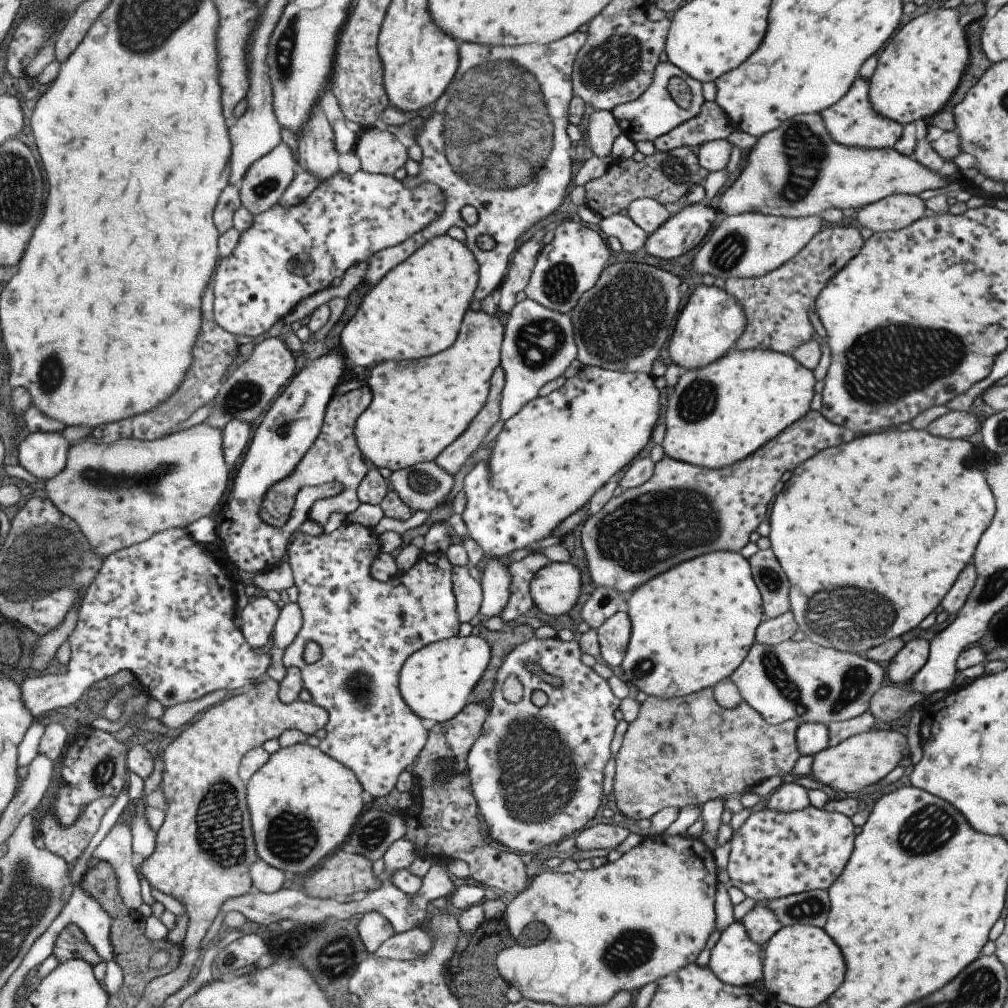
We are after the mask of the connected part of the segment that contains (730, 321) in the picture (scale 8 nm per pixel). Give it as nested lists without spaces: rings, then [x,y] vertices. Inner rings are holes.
[[[698,284],[676,318],[667,342],[669,358],[686,369],[704,367],[729,352],[729,348],[741,336],[745,323],[742,304],[734,296],[714,285]]]

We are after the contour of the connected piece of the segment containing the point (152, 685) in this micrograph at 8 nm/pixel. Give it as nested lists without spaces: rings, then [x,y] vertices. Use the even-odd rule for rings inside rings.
[[[171,529],[170,531],[158,533],[141,544],[136,544],[133,547],[110,554],[106,558],[102,570],[98,572],[98,576],[84,596],[78,610],[80,619],[76,629],[69,638],[71,657],[67,673],[65,675],[43,675],[41,677],[26,678],[21,685],[23,702],[26,704],[27,710],[34,714],[35,719],[43,716],[43,714],[47,714],[47,712],[51,712],[51,710],[55,710],[55,708],[65,708],[65,706],[75,704],[91,685],[94,685],[97,681],[115,676],[115,674],[121,671],[132,672],[139,684],[142,685],[144,692],[159,700],[165,708],[201,699],[215,691],[239,690],[239,688],[245,688],[247,684],[256,684],[258,681],[266,678],[267,668],[272,663],[272,656],[269,656],[267,652],[257,654],[249,644],[246,636],[240,631],[240,628],[237,628],[235,622],[235,617],[237,616],[235,604],[237,586],[233,584],[233,579],[229,578],[229,574],[225,572],[225,568],[221,566],[219,560],[215,560],[208,552],[203,552],[203,547],[190,535],[188,529]]]

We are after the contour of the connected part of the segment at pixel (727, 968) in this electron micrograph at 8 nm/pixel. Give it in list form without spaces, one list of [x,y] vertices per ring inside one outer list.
[[[733,921],[710,948],[708,967],[723,984],[751,986],[762,980],[759,952],[761,945],[747,936],[742,921]]]

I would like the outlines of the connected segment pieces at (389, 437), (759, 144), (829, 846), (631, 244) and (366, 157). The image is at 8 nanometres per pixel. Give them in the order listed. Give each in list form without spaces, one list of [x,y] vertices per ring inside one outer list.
[[[469,310],[462,330],[450,349],[417,360],[387,361],[375,365],[367,383],[374,393],[371,406],[358,418],[355,434],[367,460],[377,468],[400,471],[425,461],[435,461],[450,444],[461,436],[486,406],[494,372],[502,366],[502,344],[506,327],[496,314]]]
[[[801,113],[785,119],[777,128],[757,137],[746,160],[747,164],[740,170],[737,179],[719,196],[717,210],[723,214],[756,212],[776,217],[797,218],[818,215],[830,208],[853,208],[857,211],[892,194],[917,195],[919,192],[937,190],[950,183],[947,177],[940,176],[937,171],[928,169],[912,156],[905,156],[893,147],[862,149],[835,142],[829,136],[820,113]]]
[[[811,805],[799,809],[798,811],[791,812],[777,812],[773,809],[768,809],[767,807],[761,808],[761,810],[755,810],[755,812],[749,814],[741,826],[731,835],[726,866],[730,885],[738,888],[746,897],[748,896],[759,900],[776,898],[777,896],[786,896],[792,893],[802,893],[805,891],[827,890],[841,874],[845,863],[851,854],[854,841],[853,827],[854,826],[848,816],[833,811],[826,811],[825,809],[818,809]]]
[[[619,213],[602,217],[597,226],[603,234],[615,236],[625,252],[635,252],[637,248],[644,246],[648,237],[627,215],[622,216]]]
[[[382,126],[366,129],[353,152],[361,160],[361,168],[370,173],[393,176],[409,160],[407,146]]]

